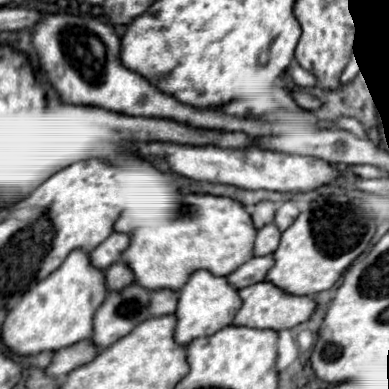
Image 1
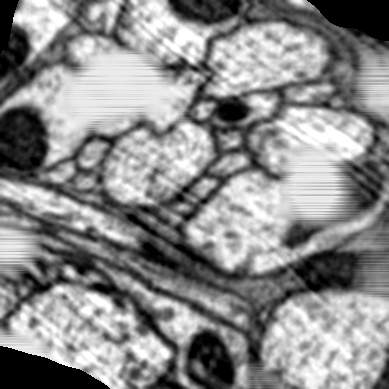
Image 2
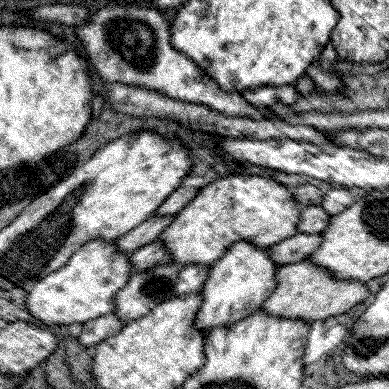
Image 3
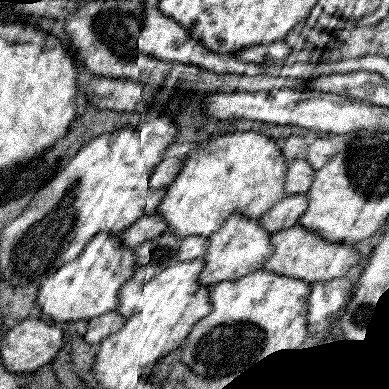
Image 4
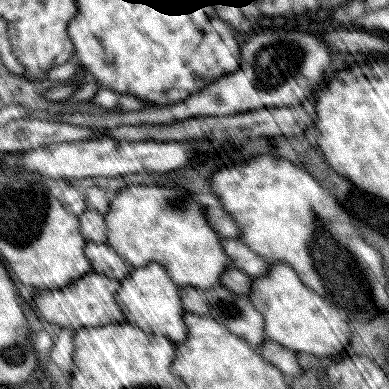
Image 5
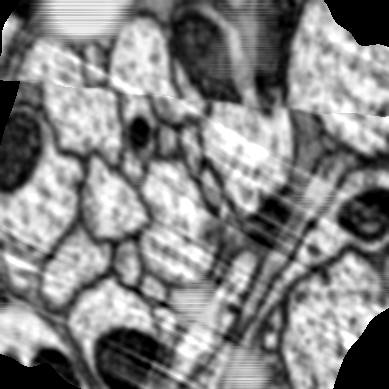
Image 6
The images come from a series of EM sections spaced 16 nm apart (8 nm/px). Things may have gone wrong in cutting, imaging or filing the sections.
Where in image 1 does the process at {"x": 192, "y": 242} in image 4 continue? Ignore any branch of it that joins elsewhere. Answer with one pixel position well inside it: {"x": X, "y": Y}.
{"x": 164, "y": 303}

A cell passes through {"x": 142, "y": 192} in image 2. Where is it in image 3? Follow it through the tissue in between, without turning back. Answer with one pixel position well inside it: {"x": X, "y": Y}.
{"x": 251, "y": 208}

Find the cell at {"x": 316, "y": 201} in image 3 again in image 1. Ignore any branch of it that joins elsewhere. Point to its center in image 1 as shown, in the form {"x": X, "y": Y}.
{"x": 263, "y": 215}

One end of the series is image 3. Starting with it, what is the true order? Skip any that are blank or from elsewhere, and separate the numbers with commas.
3, 2, 4, 6, 5, 1

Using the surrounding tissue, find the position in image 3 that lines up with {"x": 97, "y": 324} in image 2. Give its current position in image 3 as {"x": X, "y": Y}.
{"x": 251, "y": 52}

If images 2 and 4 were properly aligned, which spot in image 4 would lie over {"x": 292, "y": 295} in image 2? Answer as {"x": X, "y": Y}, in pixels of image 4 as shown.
{"x": 63, "y": 132}

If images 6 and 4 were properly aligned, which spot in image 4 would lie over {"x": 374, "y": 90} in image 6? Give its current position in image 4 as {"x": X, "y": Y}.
{"x": 2, "y": 60}

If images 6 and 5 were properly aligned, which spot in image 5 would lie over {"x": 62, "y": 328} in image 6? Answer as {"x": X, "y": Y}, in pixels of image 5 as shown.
{"x": 16, "y": 284}

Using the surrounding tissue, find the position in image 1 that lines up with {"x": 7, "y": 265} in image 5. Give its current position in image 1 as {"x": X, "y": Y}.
{"x": 344, "y": 273}

